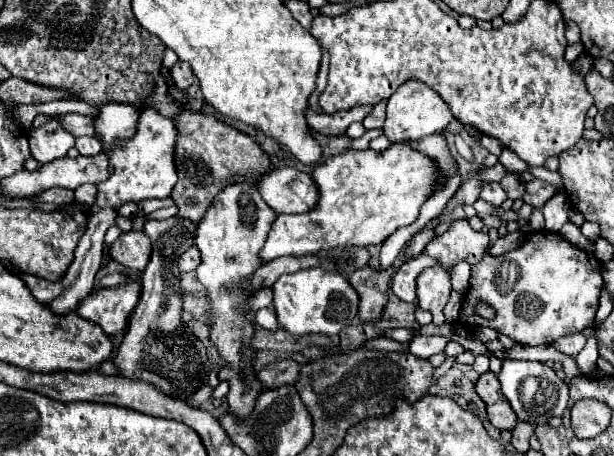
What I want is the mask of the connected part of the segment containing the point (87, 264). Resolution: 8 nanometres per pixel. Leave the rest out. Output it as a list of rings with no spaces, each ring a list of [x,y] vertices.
[[[92,206],[92,214],[90,214],[90,222],[88,222],[88,230],[82,236],[82,240],[78,242],[78,248],[74,252],[74,262],[70,264],[66,276],[58,282],[50,282],[38,276],[30,276],[30,274],[20,274],[20,278],[26,282],[28,290],[32,292],[32,296],[44,304],[46,308],[50,308],[54,314],[64,316],[70,312],[76,312],[80,302],[92,292],[94,286],[94,276],[100,270],[100,262],[102,262],[102,248],[104,248],[104,234],[110,228],[110,224],[114,224],[118,212],[110,212],[110,208],[94,208]]]

